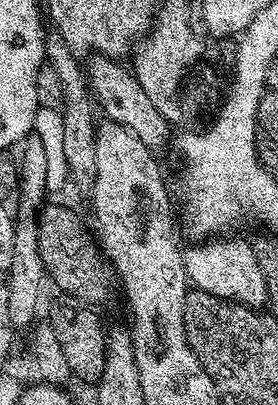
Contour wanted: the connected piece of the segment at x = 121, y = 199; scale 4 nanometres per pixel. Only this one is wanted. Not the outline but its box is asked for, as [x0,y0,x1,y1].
[90,121,208,388]

